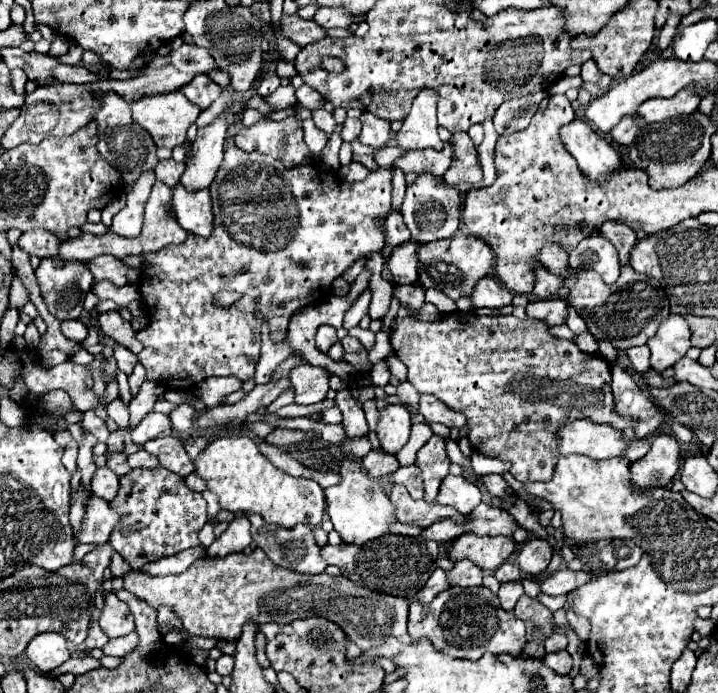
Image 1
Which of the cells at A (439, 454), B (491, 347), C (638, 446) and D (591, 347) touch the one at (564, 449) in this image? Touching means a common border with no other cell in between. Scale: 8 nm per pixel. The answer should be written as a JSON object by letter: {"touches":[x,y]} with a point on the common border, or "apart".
{"A":"apart","B":{"touches":[580,419]},"C":{"touches":[624,441]},"D":"apart"}

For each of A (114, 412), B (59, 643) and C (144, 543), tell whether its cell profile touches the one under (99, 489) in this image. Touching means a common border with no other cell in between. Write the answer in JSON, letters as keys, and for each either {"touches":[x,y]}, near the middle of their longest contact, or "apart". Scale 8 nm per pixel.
{"A":"apart","B":"apart","C":{"touches":[118,490]}}

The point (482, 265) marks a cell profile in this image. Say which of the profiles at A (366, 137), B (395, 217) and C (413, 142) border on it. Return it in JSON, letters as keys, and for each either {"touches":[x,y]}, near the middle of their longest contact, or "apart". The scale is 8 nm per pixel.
{"A":"apart","B":"apart","C":"apart"}

